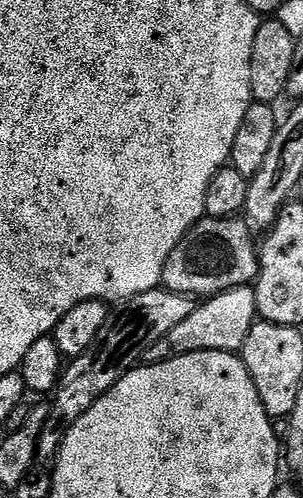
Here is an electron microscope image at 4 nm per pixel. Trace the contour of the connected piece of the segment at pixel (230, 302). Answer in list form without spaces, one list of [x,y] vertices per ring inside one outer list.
[[[254,286],[234,287],[228,291],[222,291],[219,295],[204,298],[181,321],[181,325],[176,325],[173,333],[169,333],[166,339],[157,341],[153,349],[149,349],[145,356],[147,363],[159,363],[168,358],[169,350],[176,355],[193,353],[194,351],[230,351],[232,353],[242,352],[245,345],[245,337],[249,337],[249,329],[257,322],[259,310],[257,309],[257,297]]]

